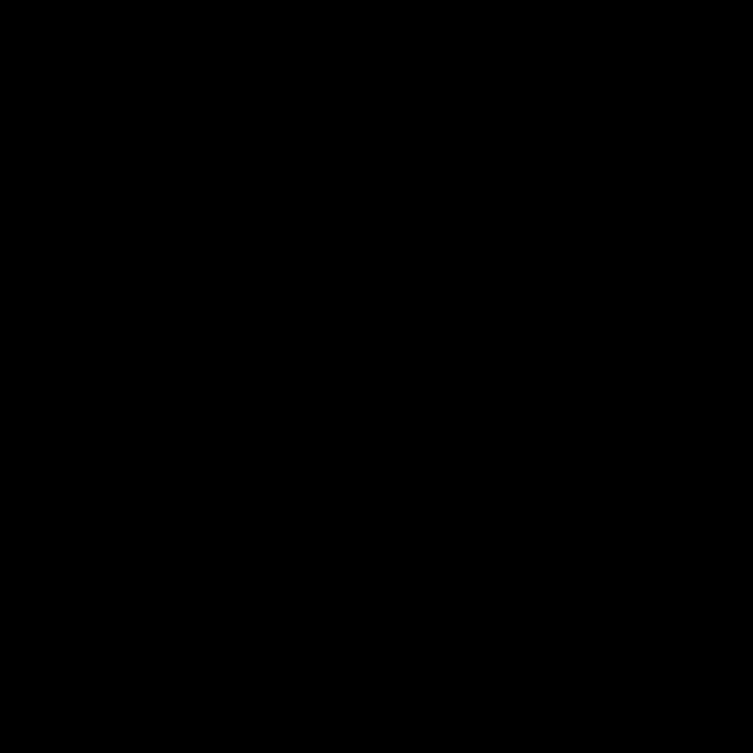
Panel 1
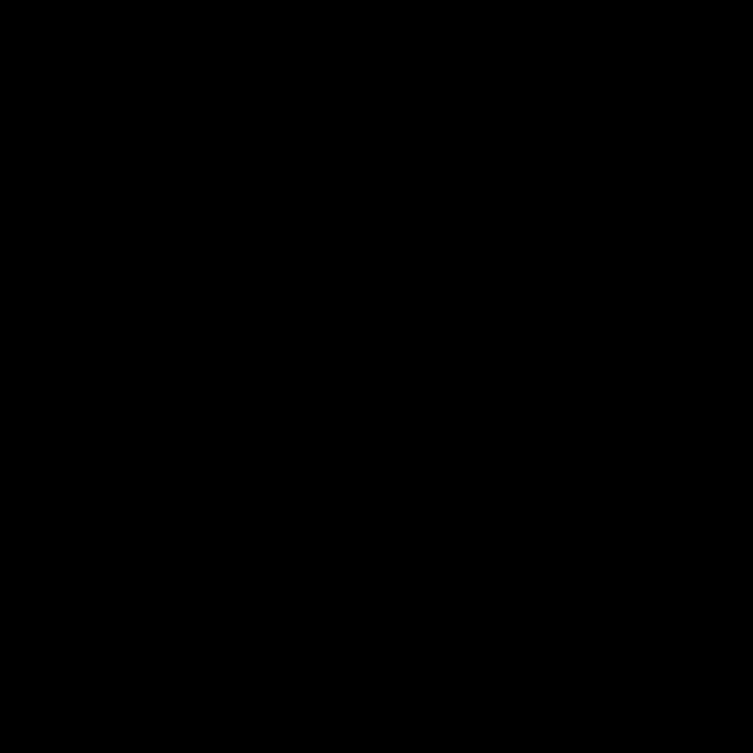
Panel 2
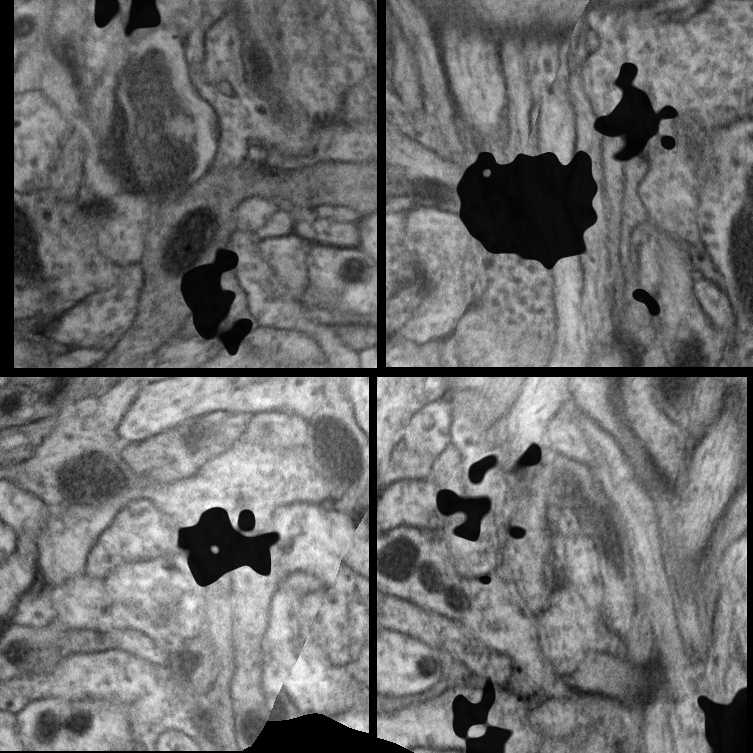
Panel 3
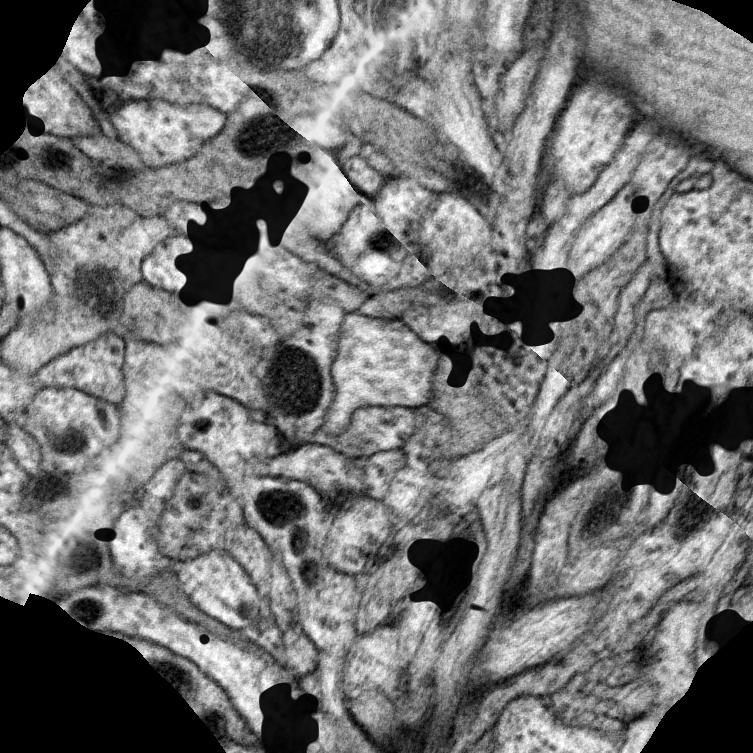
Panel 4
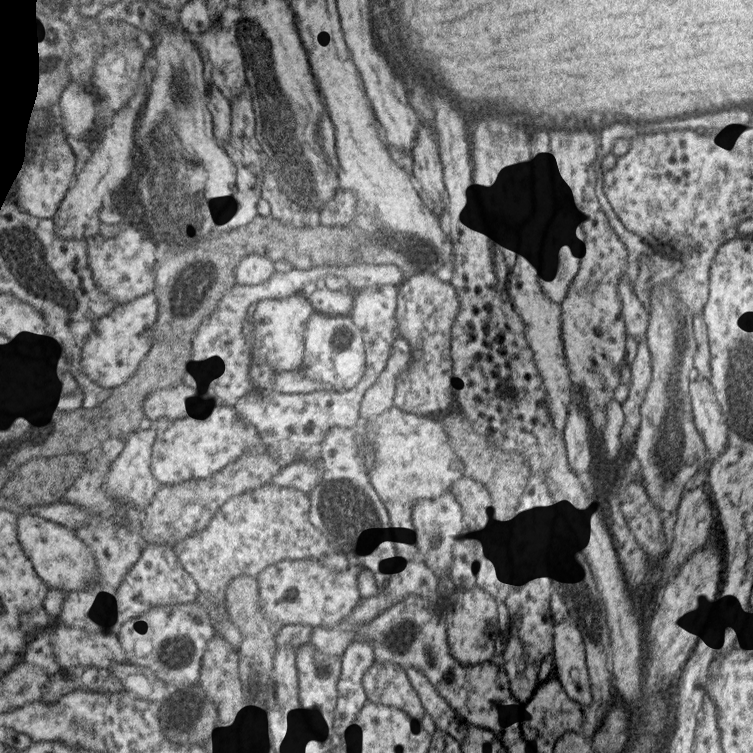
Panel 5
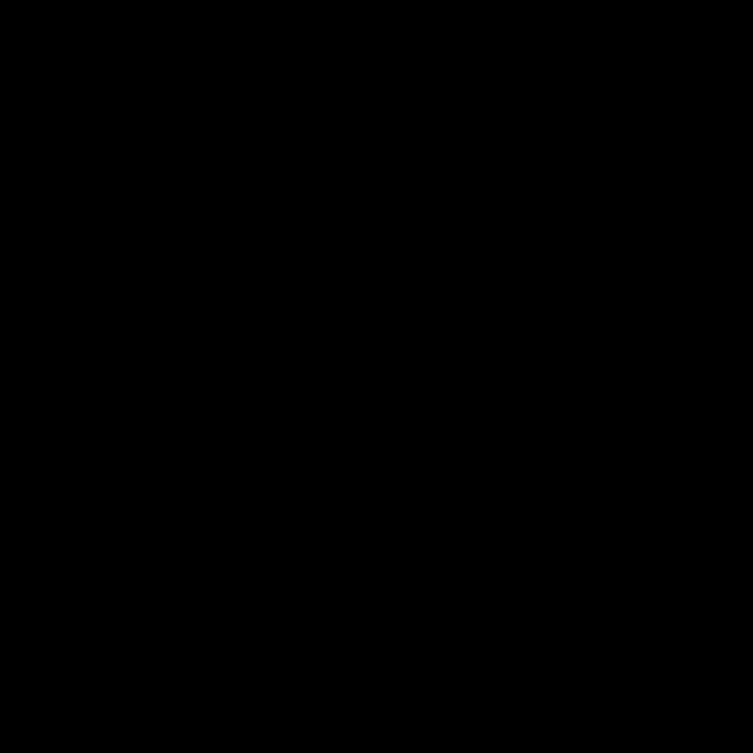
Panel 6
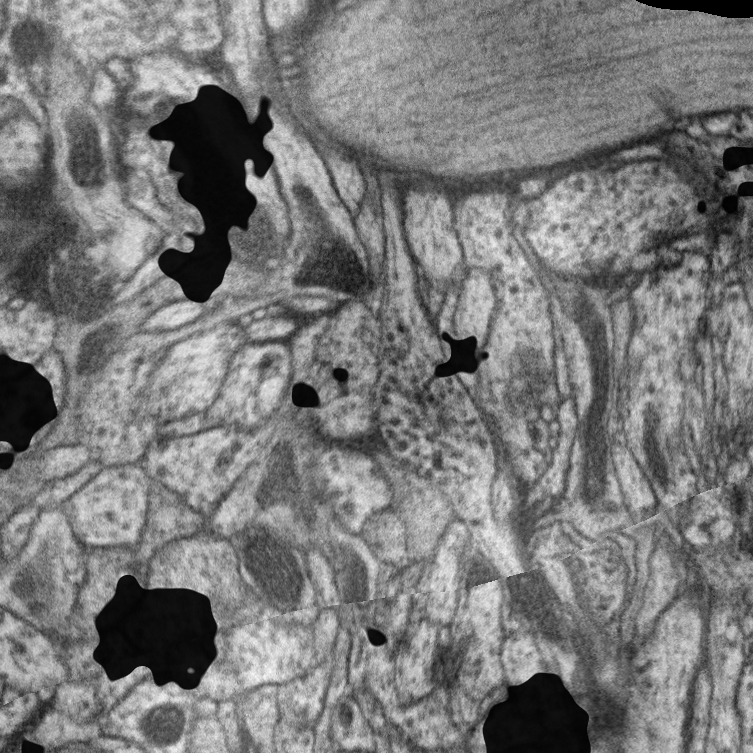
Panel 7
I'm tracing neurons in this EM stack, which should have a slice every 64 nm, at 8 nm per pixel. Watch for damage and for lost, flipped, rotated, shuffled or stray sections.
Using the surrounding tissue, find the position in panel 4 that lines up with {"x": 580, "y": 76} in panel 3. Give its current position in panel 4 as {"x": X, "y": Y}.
{"x": 671, "y": 200}

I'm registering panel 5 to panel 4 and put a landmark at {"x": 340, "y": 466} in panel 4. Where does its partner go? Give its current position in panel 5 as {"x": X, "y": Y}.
{"x": 433, "y": 573}

